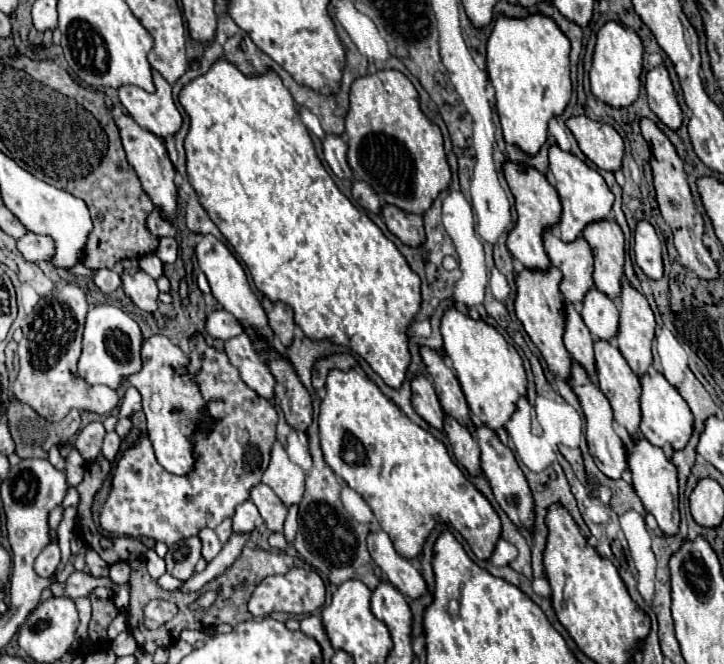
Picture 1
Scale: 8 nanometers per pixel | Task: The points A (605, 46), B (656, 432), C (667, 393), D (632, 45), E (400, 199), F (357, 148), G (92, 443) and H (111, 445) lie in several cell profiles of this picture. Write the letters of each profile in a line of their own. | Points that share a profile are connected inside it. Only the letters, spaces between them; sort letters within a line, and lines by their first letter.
A D
B C
E F
G
H

